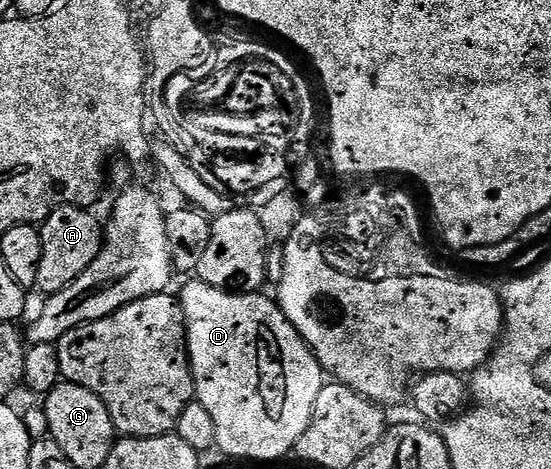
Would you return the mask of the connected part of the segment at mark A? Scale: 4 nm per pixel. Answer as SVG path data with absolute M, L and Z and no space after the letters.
M81 205L57 207L45 218L39 227L43 241L43 261L39 261L39 277L36 290L42 291L42 296L48 297L59 293L71 281L75 281L95 261L101 252L103 242L103 227L95 216Z

